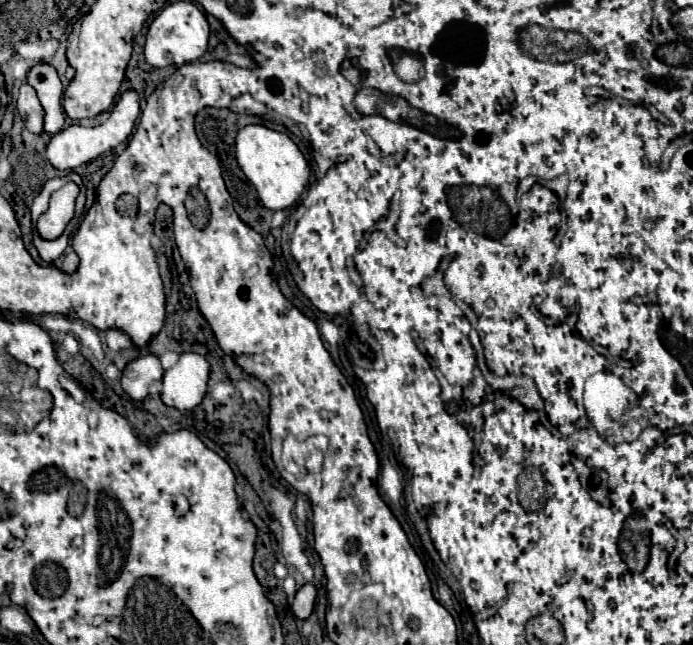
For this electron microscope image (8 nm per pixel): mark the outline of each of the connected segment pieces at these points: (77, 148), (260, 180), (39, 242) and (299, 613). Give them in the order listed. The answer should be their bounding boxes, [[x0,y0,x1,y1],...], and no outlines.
[[47,90,139,170],[235,126,311,210],[33,232,69,262],[291,584,317,620]]

